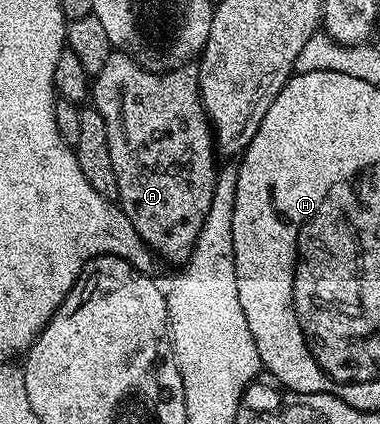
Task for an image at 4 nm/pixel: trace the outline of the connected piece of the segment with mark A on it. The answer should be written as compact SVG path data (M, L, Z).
M111 52L104 68L93 74L92 107L104 115L104 127L108 127L108 155L112 155L112 171L116 171L117 204L121 205L124 215L132 219L132 227L140 231L140 239L144 239L149 249L163 262L181 266L190 260L196 235L200 235L200 227L204 227L219 171L219 166L214 165L214 130L202 105L197 68L187 63L167 73L153 73L143 69L130 54Z

